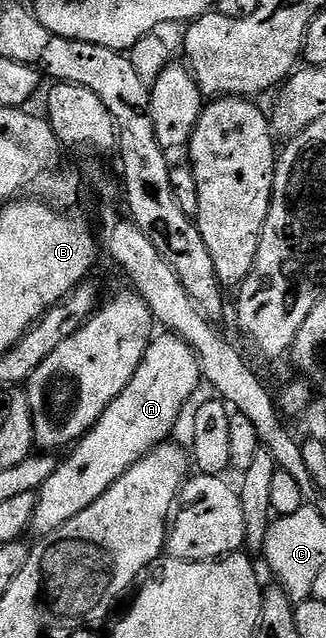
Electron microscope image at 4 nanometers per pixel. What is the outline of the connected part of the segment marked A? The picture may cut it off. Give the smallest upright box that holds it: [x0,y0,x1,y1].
[31,335,203,538]

